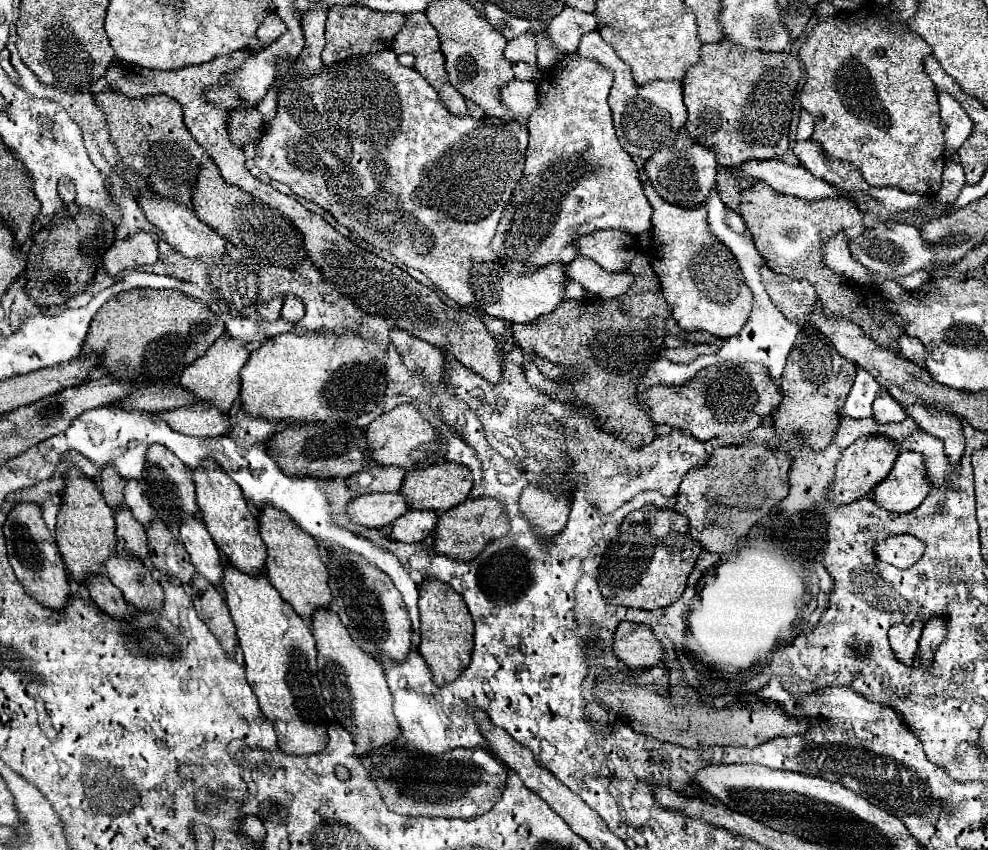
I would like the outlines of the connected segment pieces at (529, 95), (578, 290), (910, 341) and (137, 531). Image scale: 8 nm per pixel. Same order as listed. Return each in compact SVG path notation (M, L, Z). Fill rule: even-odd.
M513 79L507 87L503 87L501 99L515 113L517 121L527 121L537 107L537 87L535 83Z
M572 281L565 289L563 300L581 300L586 292L587 291L579 283Z
M901 335L899 337L899 351L901 351L901 355L905 359L909 359L909 361L921 365L921 367L925 367L925 349L923 349L923 345L921 345L919 339L915 339L911 335Z
M125 505L119 507L115 511L115 523L117 523L117 537L121 551L145 559L149 553L145 529L143 525L139 525L139 521L135 521L135 517L131 517L131 509L125 509Z

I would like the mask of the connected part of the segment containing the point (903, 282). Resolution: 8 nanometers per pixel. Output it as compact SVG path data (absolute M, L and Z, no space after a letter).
M919 271L919 273L911 273L907 277L897 277L897 283L903 287L903 289L917 289L921 283L925 283L929 279L929 273L927 271Z

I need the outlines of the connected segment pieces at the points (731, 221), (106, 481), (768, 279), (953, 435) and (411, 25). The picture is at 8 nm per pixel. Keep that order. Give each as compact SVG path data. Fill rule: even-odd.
M727 209L727 225L735 231L735 233L745 233L747 225L743 223L741 215L737 215L733 209Z
M111 465L101 471L101 491L109 507L117 509L119 505L123 505L123 485L125 481L119 479L117 469L111 469Z
M765 263L759 269L763 281L765 281L765 289L767 293L773 297L773 301L783 303L787 309L787 317L795 319L799 325L809 325L809 311L813 309L817 297L815 297L815 289L811 283L801 281L801 279L791 279L791 277L783 277L777 275L775 271L771 271Z
M905 405L905 411L925 433L943 439L949 461L957 465L965 449L965 437L961 431L959 417L951 417L951 413L943 413L927 405Z
M409 13L407 15L407 21L403 25L403 29L395 35L395 41L393 41L393 51L397 55L401 53L411 53L415 57L415 69L429 81L429 85L439 93L439 99L443 101L443 105L447 107L449 113L457 115L457 117L465 117L467 115L467 105L465 105L465 99L451 87L449 79L447 79L447 73L445 73L445 57L439 49L439 37L437 37L437 31L433 29L433 25L427 21L425 13Z

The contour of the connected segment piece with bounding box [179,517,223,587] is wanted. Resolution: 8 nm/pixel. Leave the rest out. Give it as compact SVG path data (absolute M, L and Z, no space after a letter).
M185 517L179 527L179 535L195 569L215 587L221 587L221 555L201 517Z

